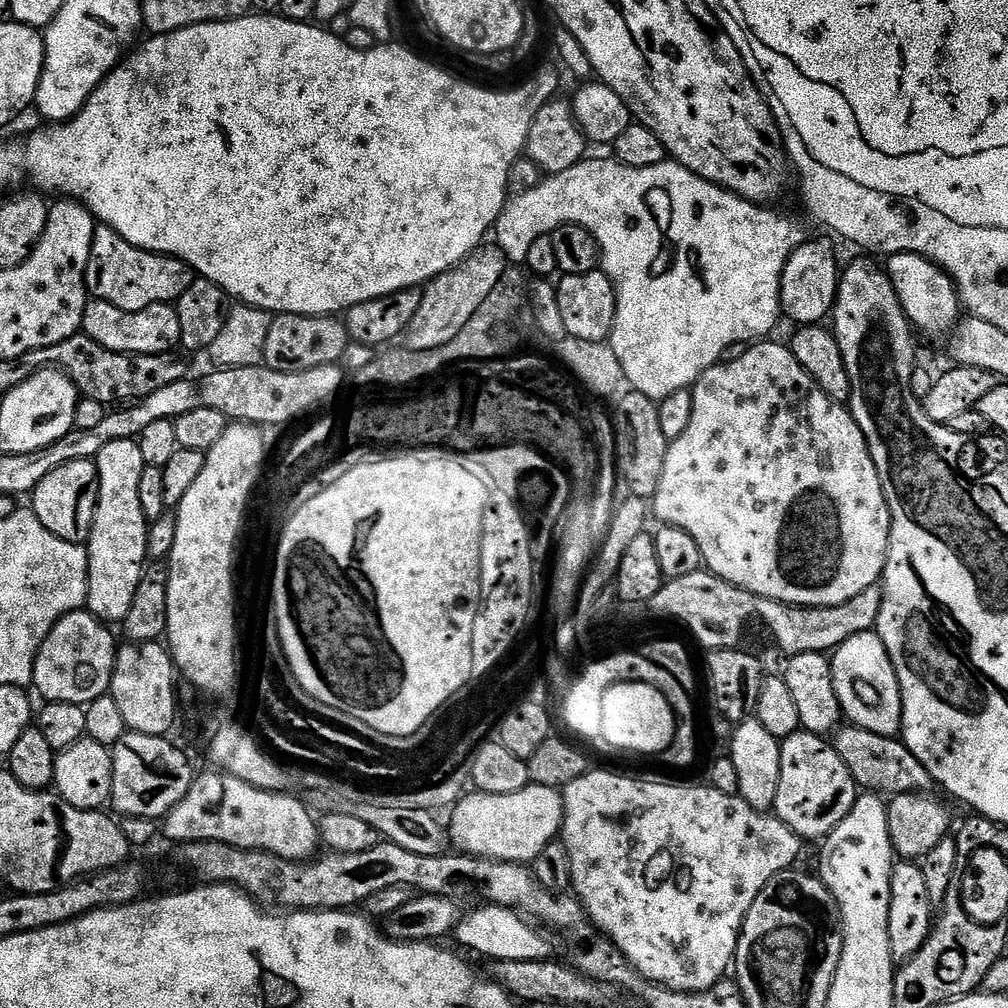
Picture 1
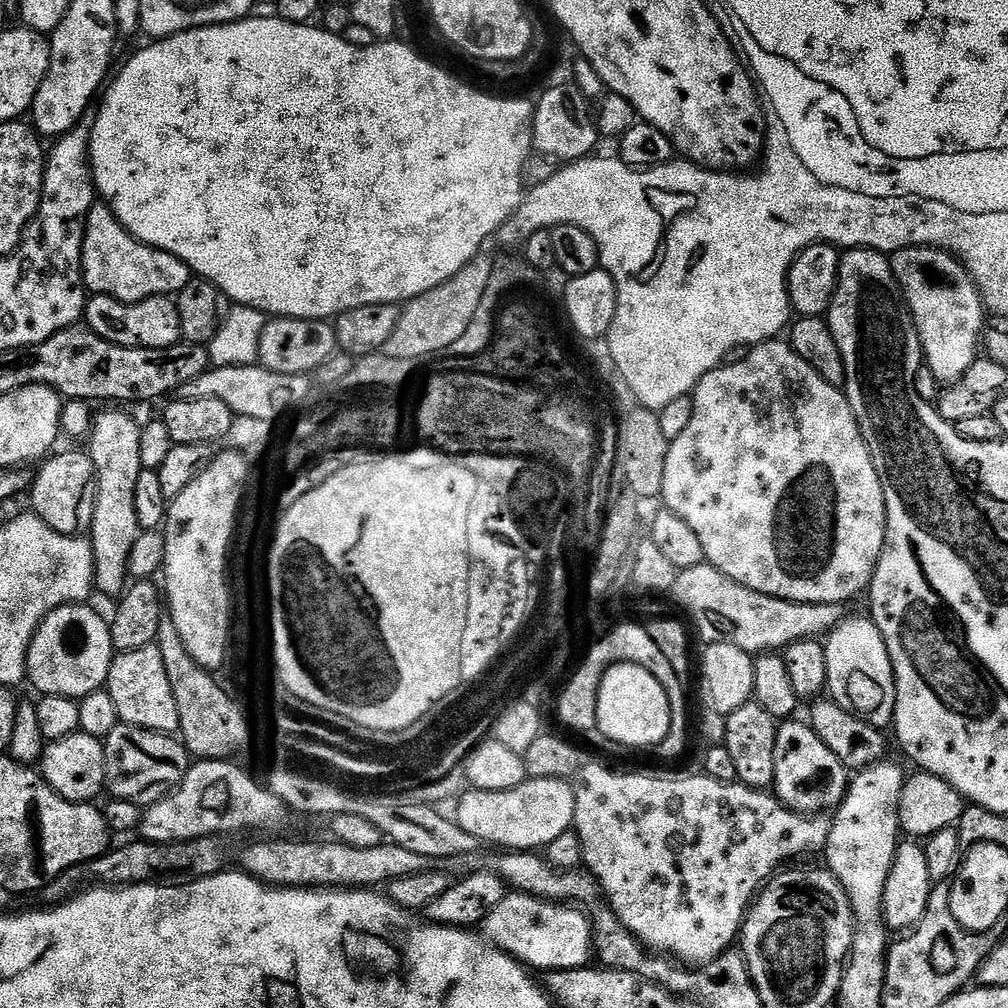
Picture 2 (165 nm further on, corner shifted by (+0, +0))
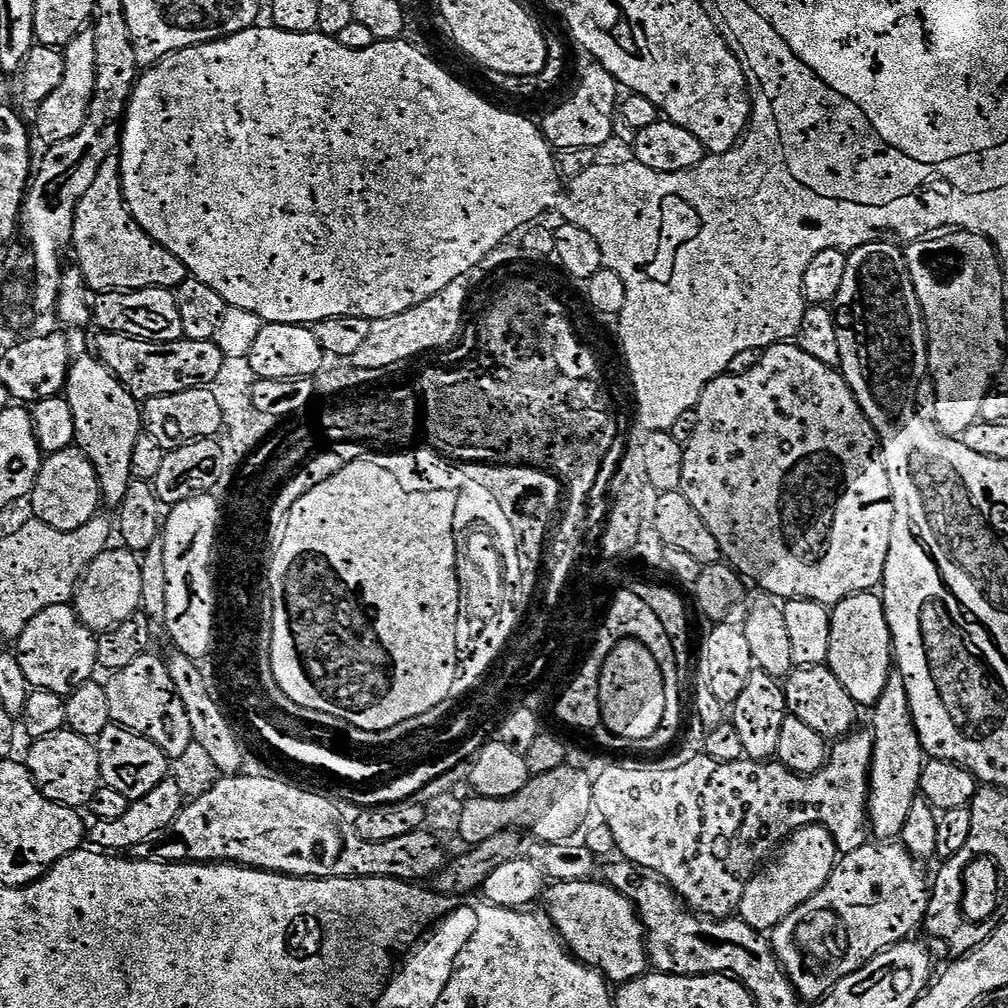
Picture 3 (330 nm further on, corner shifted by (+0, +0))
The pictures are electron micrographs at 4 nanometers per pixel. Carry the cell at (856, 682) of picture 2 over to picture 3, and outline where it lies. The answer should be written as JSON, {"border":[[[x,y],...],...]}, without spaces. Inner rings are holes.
{"border":[[[875,591],[847,596],[831,609],[830,654],[826,667],[854,698],[857,706],[874,706],[882,698],[888,681],[894,676],[892,635],[886,622],[883,599]]]}

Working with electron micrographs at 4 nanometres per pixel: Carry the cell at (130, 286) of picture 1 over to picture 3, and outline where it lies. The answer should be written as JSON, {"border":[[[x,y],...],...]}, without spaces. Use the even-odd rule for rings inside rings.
{"border":[[[116,154],[108,156],[106,162],[98,166],[98,174],[94,174],[90,190],[86,190],[78,202],[71,247],[76,248],[75,263],[84,280],[96,294],[133,292],[139,288],[174,290],[190,276],[188,267],[177,256],[170,254],[170,250],[154,242],[130,214],[128,203],[124,201],[120,157]]]}

